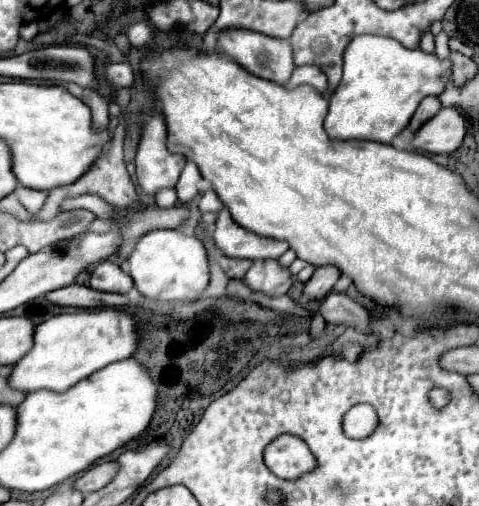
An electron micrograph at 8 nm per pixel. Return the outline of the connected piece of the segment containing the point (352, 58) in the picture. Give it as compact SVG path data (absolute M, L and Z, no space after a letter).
M358 36L344 52L344 76L338 88L330 94L330 110L324 128L332 140L372 140L390 144L410 122L414 110L424 96L438 96L450 78L450 60L438 60L434 54L422 50L408 50L398 40L382 36Z

